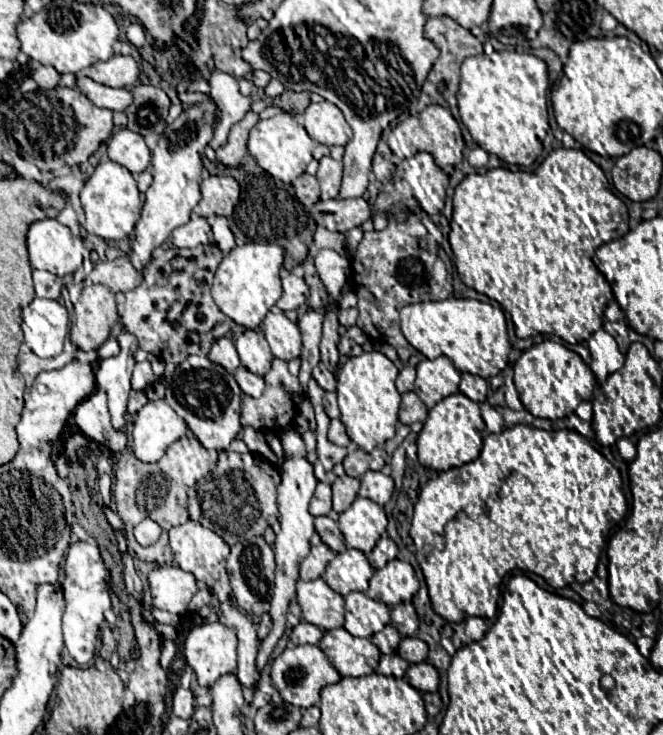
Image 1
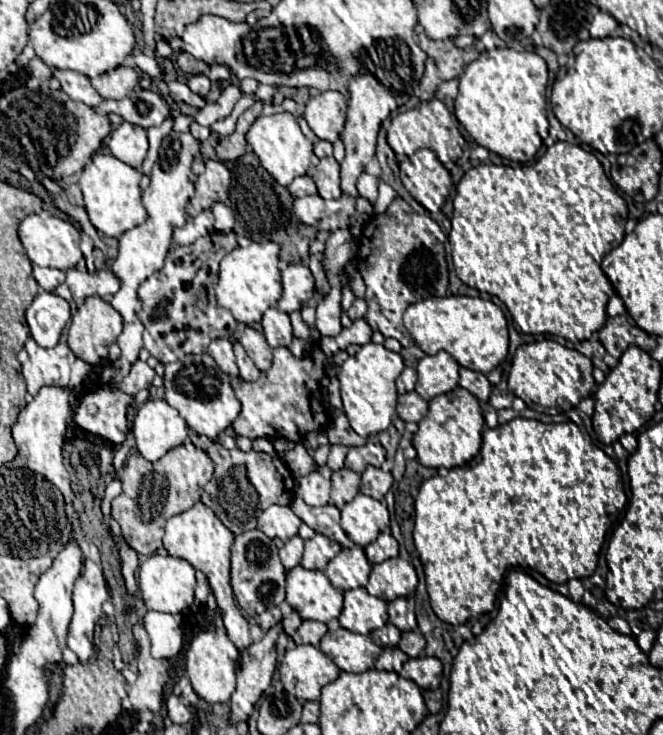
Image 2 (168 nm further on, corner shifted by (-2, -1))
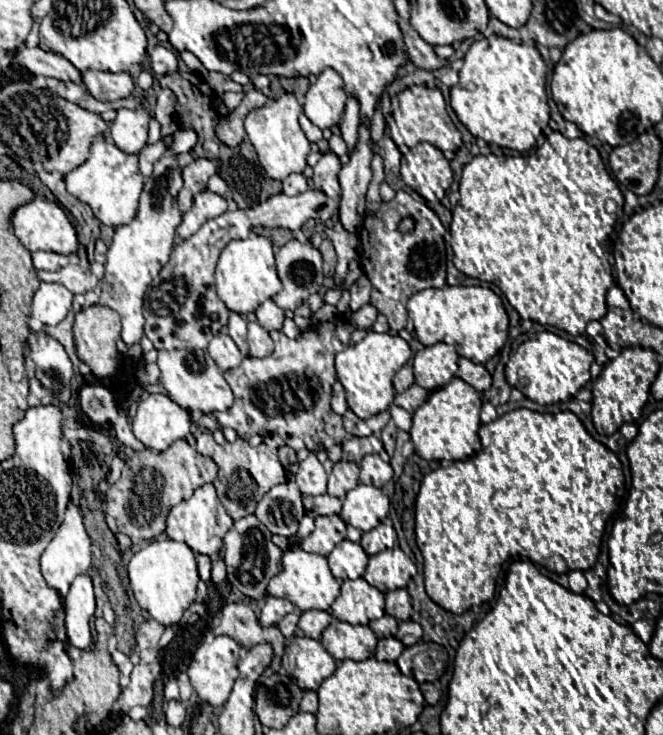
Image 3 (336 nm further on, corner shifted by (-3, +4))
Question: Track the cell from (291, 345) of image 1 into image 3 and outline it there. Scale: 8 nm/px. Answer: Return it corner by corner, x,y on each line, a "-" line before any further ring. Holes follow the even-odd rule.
265,300
257,310
257,322
267,330
267,332
273,332
273,330
281,330
283,328
283,320
285,320
285,312
273,302
273,300

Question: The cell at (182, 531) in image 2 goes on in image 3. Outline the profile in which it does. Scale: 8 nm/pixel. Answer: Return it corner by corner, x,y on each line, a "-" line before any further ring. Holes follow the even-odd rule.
205,484
205,486
197,488
189,500
185,500
185,502
177,504
175,508
171,508
171,512
167,516
165,534
171,540
185,542
193,552
207,554
207,556
215,558
215,556
219,556
219,552
223,548
223,536
231,530
231,524
233,524
233,520
225,512
223,504
219,504
219,498
215,494
213,484

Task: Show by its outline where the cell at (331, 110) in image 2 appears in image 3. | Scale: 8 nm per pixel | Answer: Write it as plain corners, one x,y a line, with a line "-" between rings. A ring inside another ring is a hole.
327,68
323,74
319,74
317,82
311,84
309,92
305,94
305,114
307,118
319,126
321,130
333,128
339,124
343,116
347,94
343,90
343,80
341,76

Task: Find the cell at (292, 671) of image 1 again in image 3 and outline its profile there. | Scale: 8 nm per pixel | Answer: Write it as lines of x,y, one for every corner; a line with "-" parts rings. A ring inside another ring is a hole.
295,638
283,656
283,668
295,678
301,690
317,690
325,678
329,678
337,664
321,642
313,638

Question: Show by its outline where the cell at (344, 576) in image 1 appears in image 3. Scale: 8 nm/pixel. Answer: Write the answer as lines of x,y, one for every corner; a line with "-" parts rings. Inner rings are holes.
351,540
339,542
333,552
327,556
331,574
337,580
357,580
361,578
367,568
367,554
363,552
360,544
355,544

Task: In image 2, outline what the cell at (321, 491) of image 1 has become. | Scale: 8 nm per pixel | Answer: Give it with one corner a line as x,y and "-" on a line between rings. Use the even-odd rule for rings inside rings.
310,471
308,475
300,477
296,493
304,499
306,505
326,505
330,503
330,481
326,481
318,471

